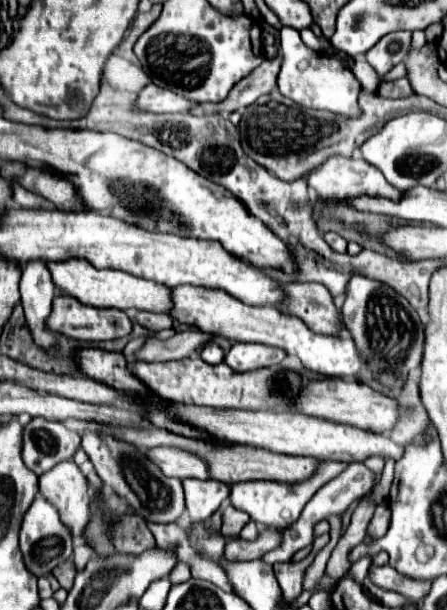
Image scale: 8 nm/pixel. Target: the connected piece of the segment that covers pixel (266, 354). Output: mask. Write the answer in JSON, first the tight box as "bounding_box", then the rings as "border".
{"bounding_box":[224,343,286,371],"border":[[[234,343],[228,351],[224,363],[234,371],[254,371],[262,367],[274,367],[282,363],[286,353],[278,347],[258,345],[258,343]]]}

